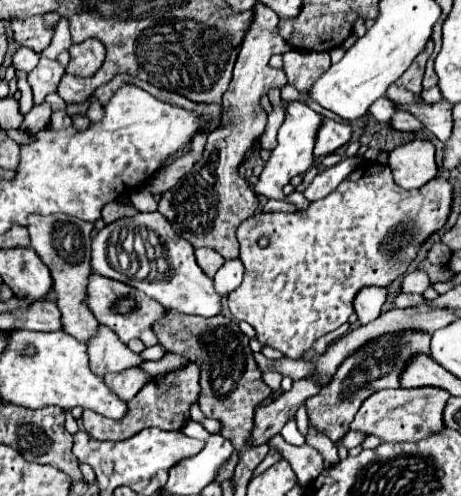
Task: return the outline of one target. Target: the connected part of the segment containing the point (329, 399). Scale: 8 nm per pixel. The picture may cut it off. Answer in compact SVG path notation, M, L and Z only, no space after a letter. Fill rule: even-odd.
M397 331L397 333L387 333L379 335L371 343L365 343L361 349L357 349L353 355L349 355L333 375L333 381L323 387L315 397L307 399L307 411L309 411L309 423L313 423L319 431L329 435L329 439L337 441L349 431L349 425L359 411L361 403L371 397L375 391L387 389L387 387L401 387L399 377L409 365L409 361L415 355L431 355L429 349L431 335L425 331Z

